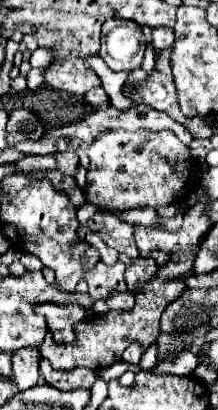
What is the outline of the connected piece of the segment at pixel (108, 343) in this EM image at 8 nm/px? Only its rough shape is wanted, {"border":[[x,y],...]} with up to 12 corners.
{"border":[[155,278],[130,312],[110,310],[74,328],[76,340],[44,340],[56,370],[100,370],[132,342],[148,350],[182,280]]}

